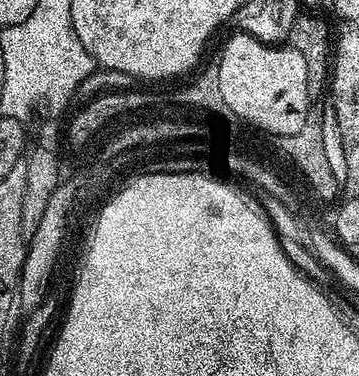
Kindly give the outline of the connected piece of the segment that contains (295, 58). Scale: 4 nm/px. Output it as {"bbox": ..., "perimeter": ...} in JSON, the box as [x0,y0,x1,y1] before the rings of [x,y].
{"bbox":[220,34,308,136],"perimeter":[[[235,34],[223,48],[220,48],[220,94],[226,95],[230,108],[242,112],[242,117],[255,120],[262,128],[276,129],[275,136],[296,134],[301,124],[308,94],[308,69],[300,50],[291,46],[263,44],[252,36]]]}

